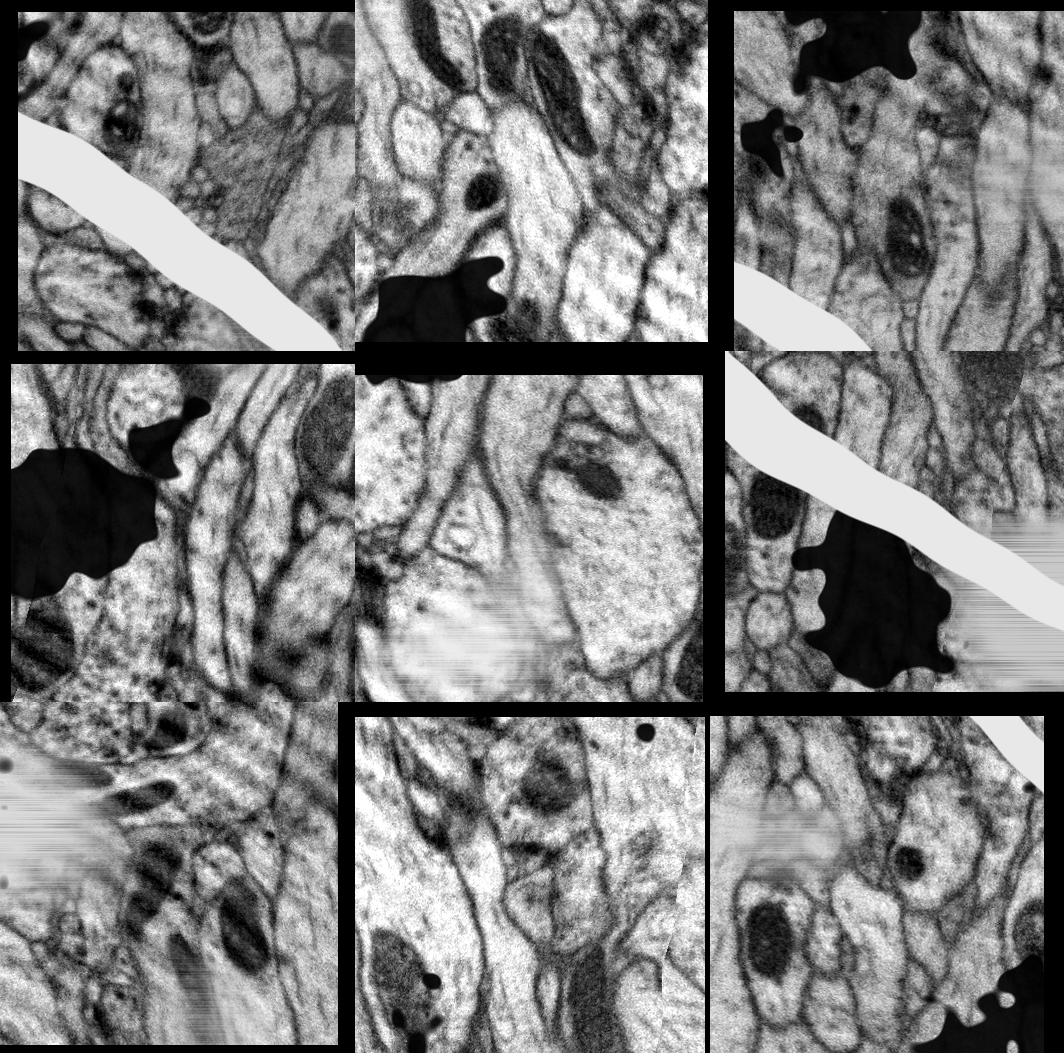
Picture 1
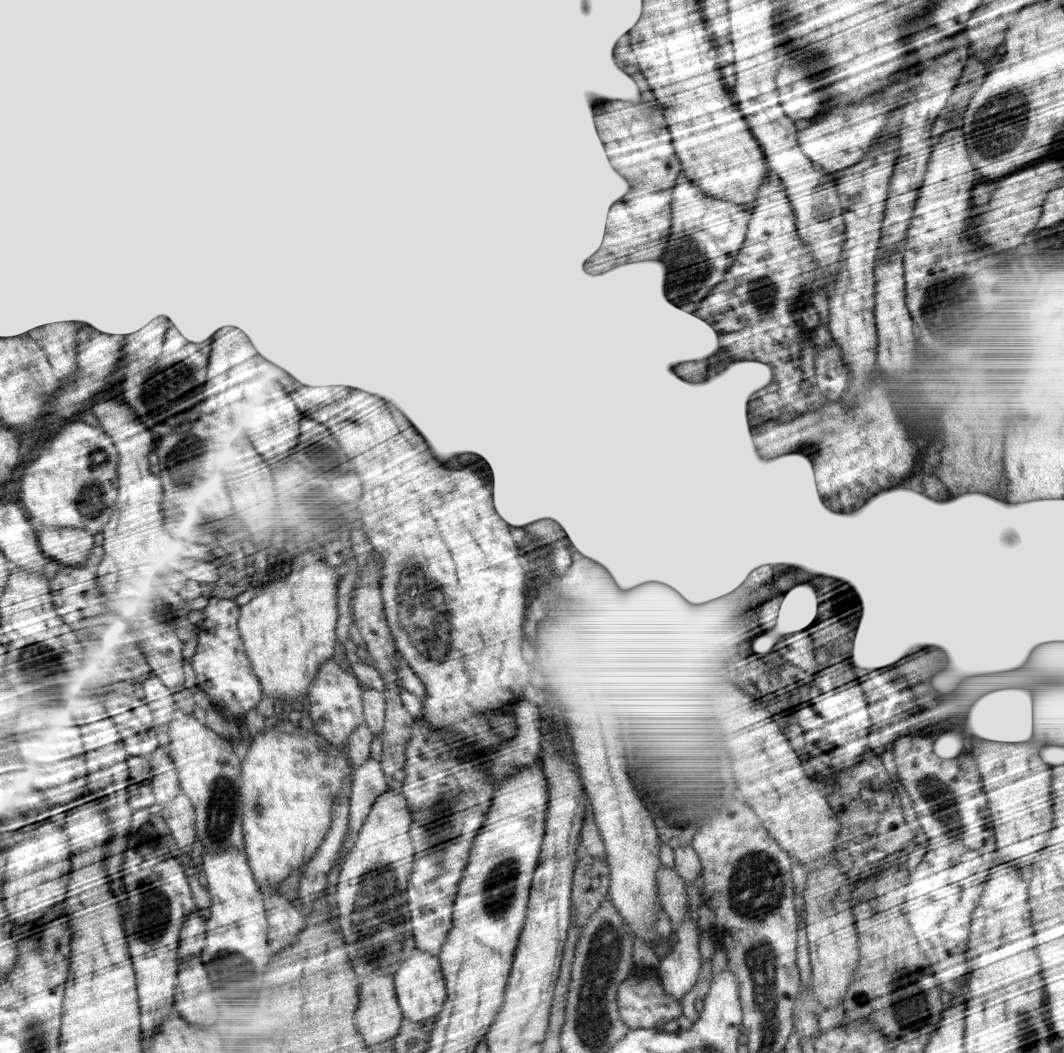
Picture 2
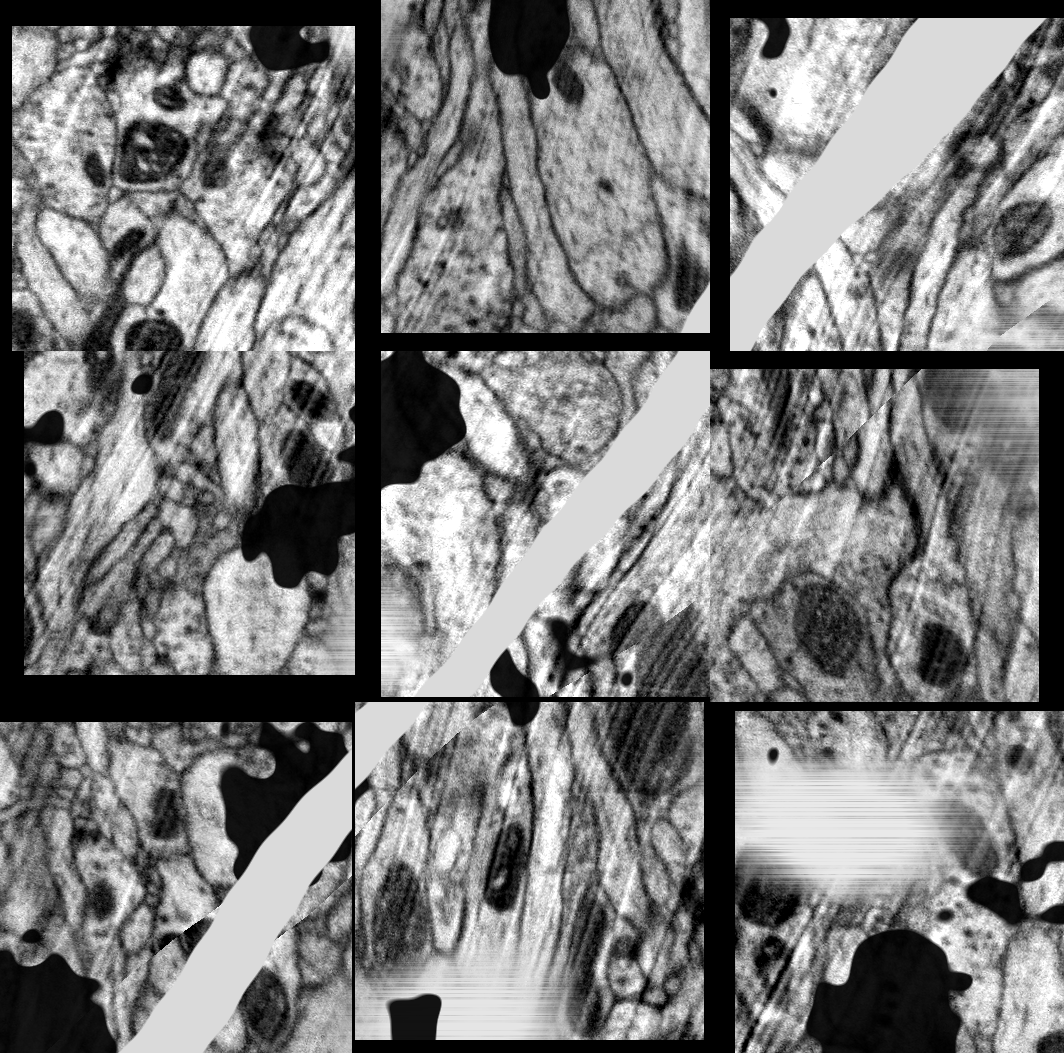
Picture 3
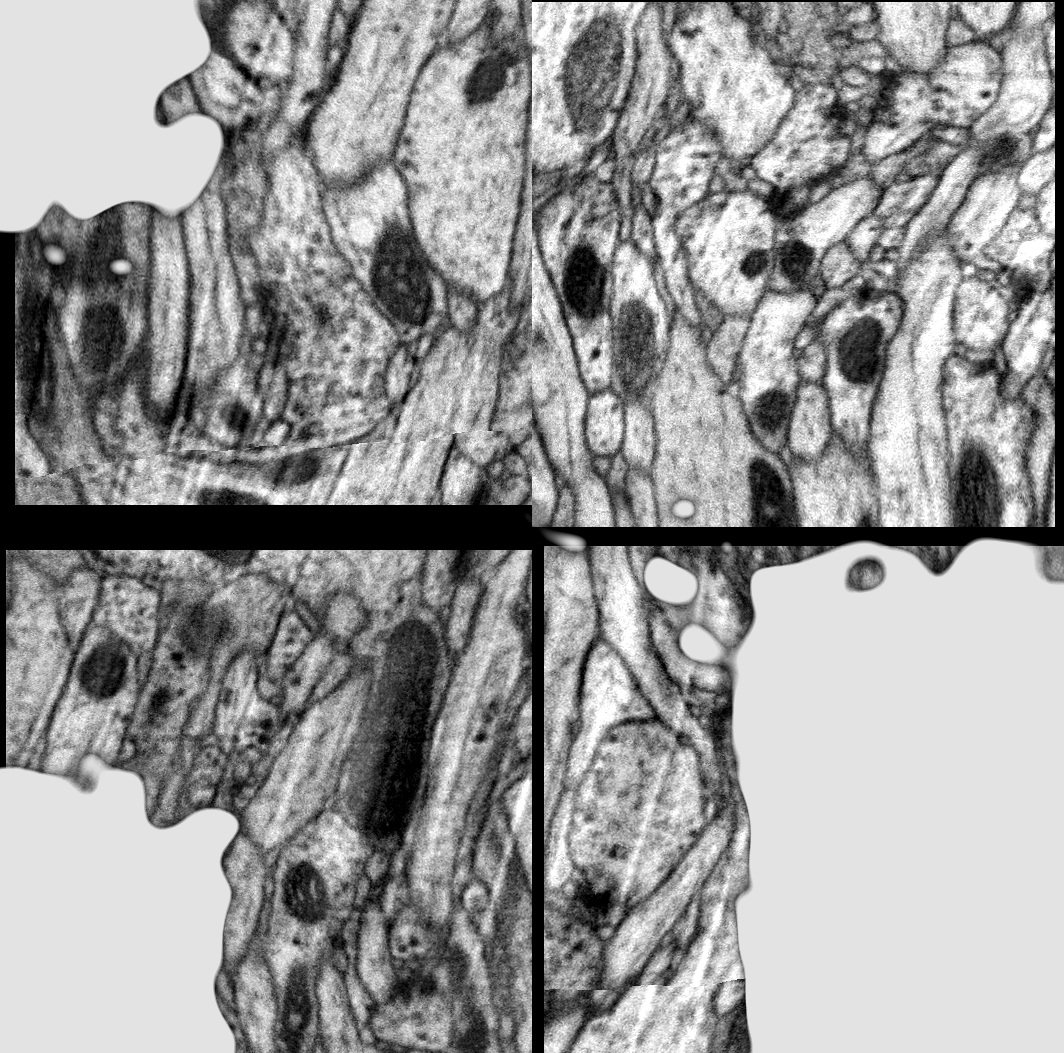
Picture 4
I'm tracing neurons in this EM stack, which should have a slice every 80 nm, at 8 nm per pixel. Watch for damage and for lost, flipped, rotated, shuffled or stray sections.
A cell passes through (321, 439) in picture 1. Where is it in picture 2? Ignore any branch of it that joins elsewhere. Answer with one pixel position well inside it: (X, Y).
(1013, 120)

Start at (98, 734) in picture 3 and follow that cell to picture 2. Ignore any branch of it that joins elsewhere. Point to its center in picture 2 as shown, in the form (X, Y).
(158, 699)

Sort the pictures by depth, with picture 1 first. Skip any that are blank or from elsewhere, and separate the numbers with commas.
1, 4, 2, 3

